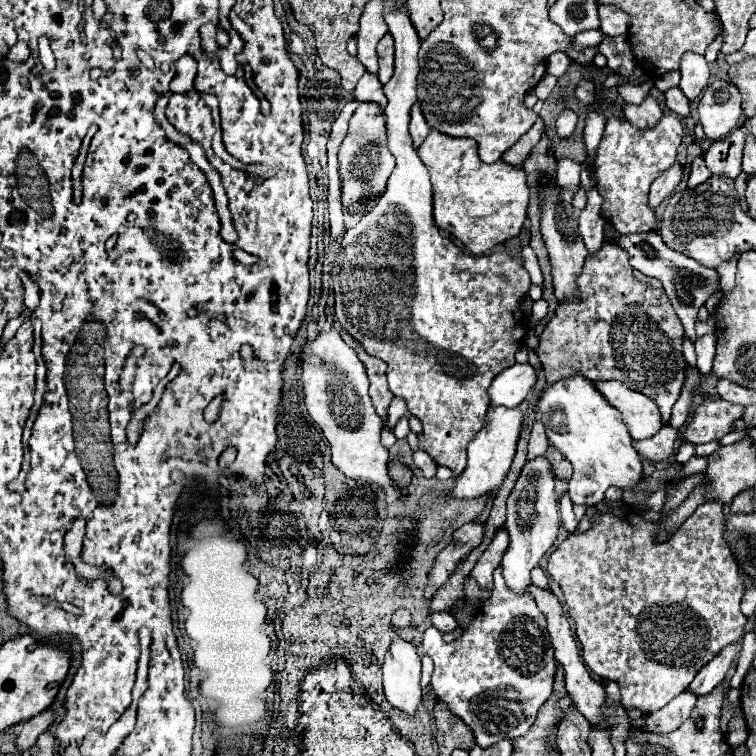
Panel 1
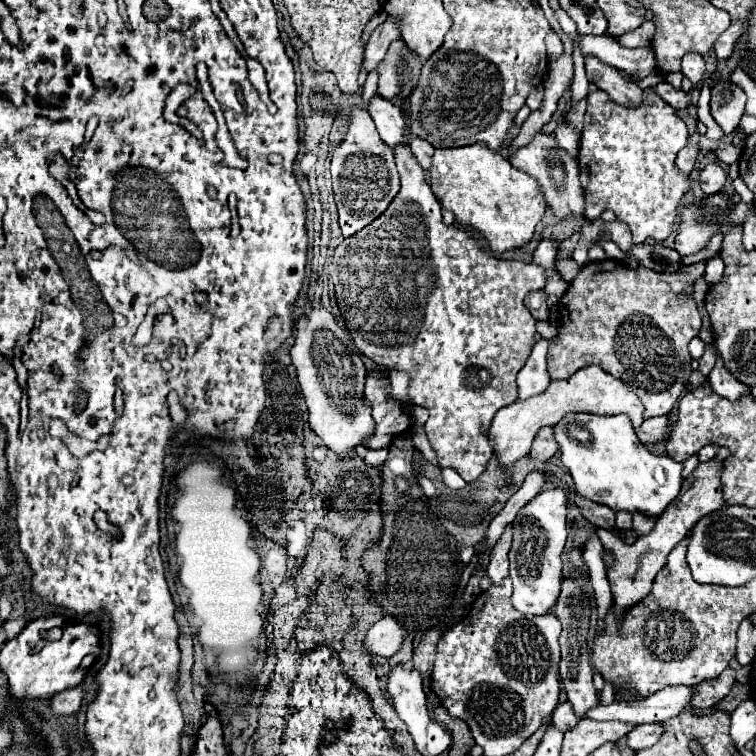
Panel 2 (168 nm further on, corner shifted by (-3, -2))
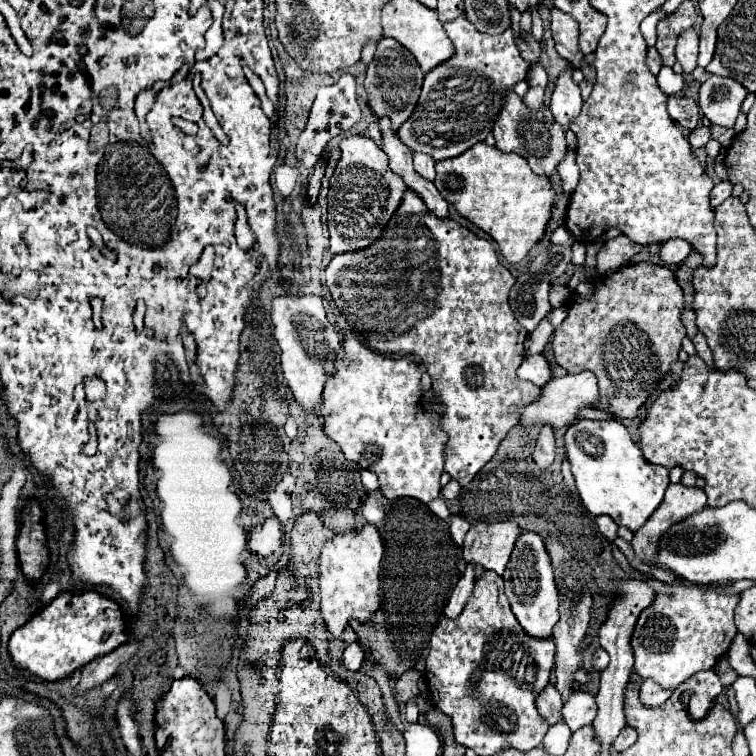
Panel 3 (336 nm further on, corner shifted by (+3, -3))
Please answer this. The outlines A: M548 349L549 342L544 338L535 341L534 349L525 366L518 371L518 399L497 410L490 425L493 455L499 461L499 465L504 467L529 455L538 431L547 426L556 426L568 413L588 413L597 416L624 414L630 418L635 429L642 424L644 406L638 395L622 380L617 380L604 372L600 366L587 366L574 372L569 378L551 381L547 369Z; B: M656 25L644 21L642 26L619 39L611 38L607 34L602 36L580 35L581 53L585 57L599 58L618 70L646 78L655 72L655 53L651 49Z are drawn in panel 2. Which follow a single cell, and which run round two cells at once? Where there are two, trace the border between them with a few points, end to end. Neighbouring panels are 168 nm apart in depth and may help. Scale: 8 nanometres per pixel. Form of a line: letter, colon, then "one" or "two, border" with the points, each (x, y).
A: two, border (551, 381), (540, 393), (517, 400)
B: two, border (617, 39), (621, 45), (630, 48), (650, 46)

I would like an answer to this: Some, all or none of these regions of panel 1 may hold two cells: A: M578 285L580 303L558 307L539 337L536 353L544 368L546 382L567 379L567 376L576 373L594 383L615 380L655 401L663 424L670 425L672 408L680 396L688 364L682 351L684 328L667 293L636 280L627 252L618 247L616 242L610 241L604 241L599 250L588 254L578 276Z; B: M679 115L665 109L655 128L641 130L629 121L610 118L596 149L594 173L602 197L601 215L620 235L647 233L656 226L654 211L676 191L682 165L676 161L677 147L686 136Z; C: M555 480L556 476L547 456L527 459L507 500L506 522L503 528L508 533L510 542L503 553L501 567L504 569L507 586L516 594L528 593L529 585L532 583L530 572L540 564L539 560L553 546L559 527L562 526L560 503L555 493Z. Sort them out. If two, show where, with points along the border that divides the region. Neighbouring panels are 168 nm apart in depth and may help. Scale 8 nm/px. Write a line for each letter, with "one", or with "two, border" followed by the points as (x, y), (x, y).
A: one
B: two, border (676, 161), (649, 187), (647, 203), (653, 211)
C: one

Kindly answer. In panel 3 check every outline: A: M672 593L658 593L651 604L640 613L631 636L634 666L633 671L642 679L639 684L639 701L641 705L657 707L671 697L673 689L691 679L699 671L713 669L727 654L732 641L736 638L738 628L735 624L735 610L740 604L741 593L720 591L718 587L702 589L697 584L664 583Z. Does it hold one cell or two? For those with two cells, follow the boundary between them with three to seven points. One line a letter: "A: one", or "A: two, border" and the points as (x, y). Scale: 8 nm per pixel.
A: two, border (644, 680), (653, 680), (663, 688), (670, 688), (672, 690)

